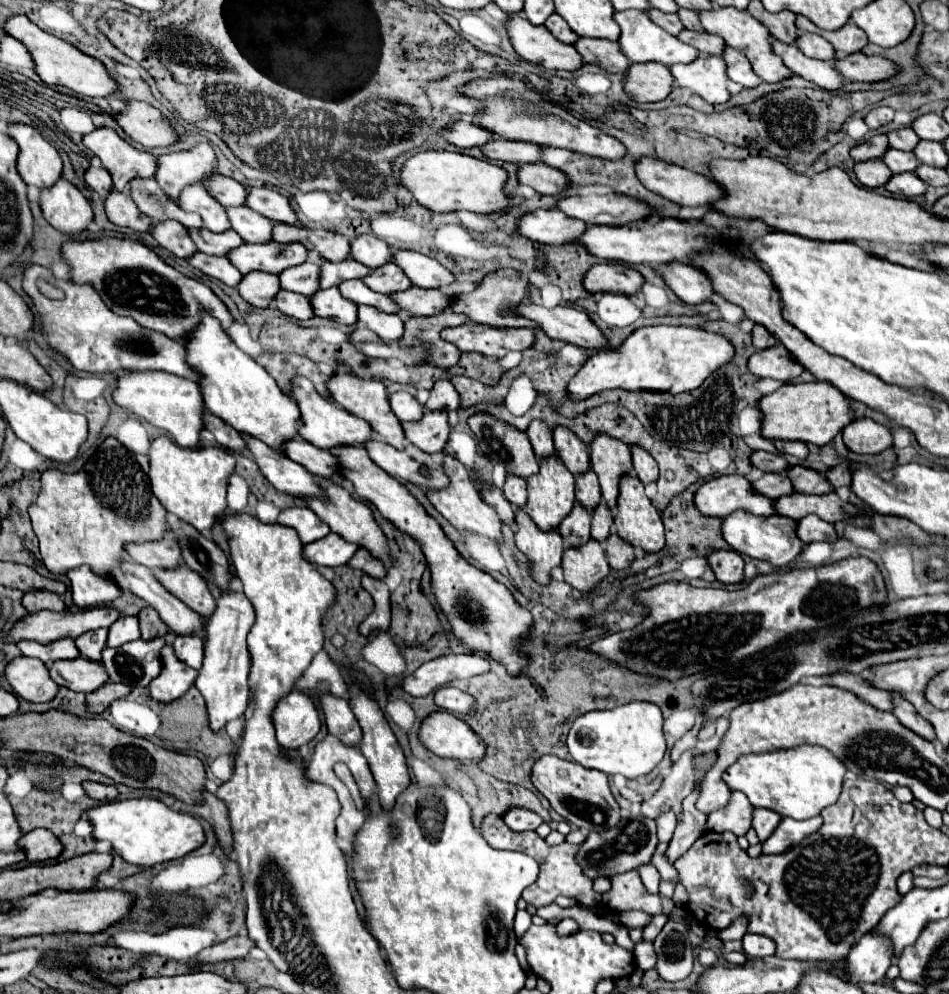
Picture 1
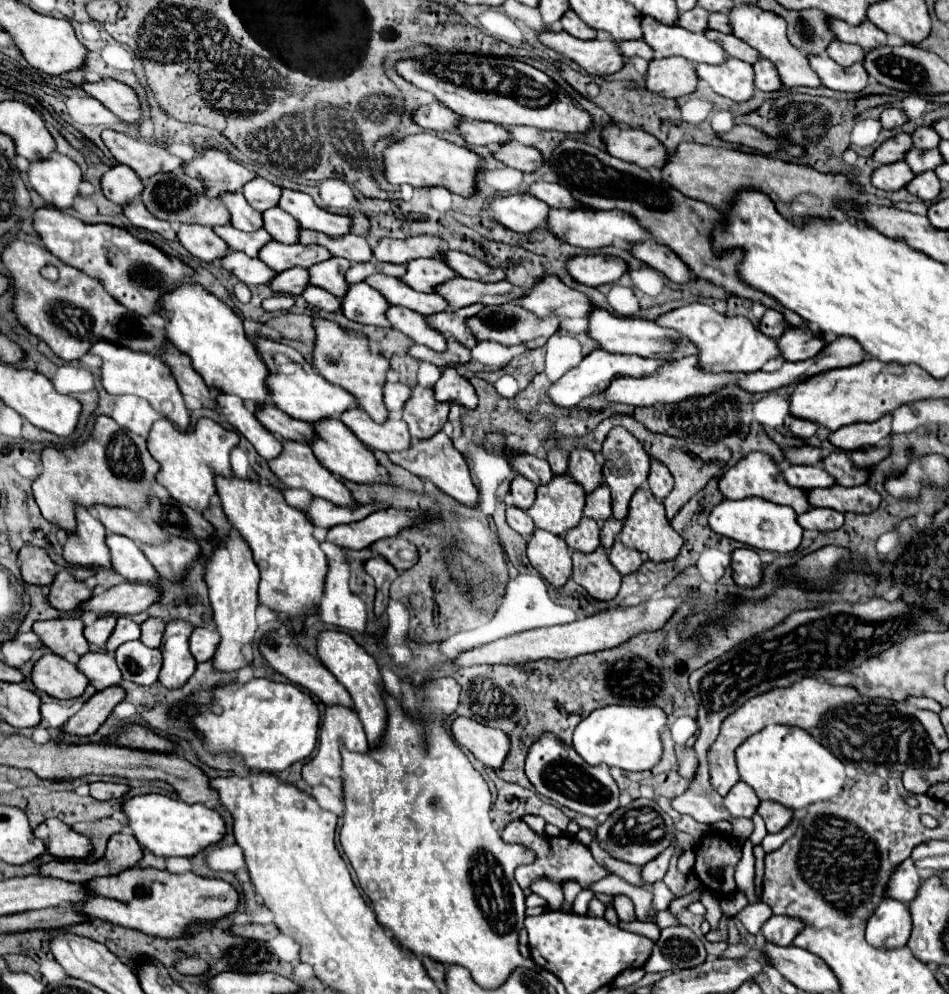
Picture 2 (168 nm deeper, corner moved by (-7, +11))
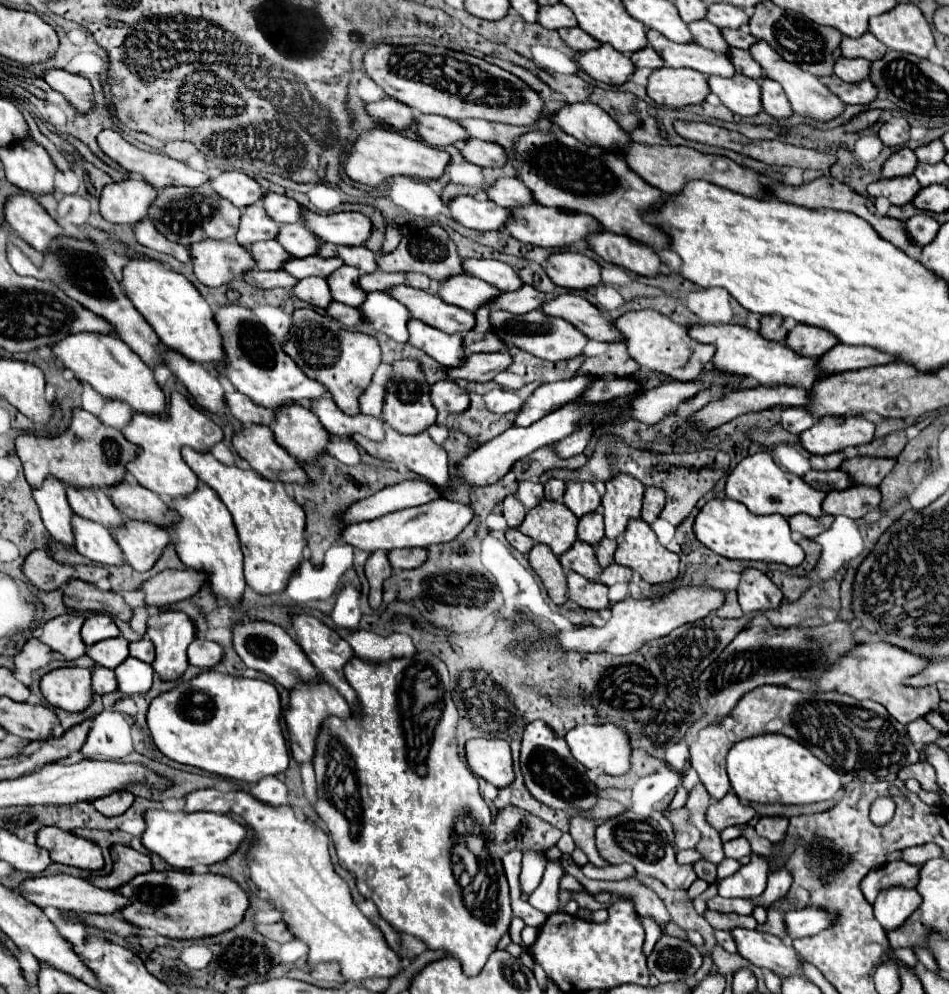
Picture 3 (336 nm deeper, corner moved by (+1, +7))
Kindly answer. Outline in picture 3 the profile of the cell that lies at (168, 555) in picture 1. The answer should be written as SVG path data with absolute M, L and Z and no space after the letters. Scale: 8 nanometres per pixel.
M67 488L67 500L77 516L97 522L111 532L125 526L121 512L115 508L111 498L103 490L79 492L77 488Z

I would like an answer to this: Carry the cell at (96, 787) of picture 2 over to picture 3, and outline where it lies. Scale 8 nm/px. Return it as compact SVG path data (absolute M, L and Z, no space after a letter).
M111 792L109 796L101 796L101 798L95 798L91 804L103 814L103 816L119 816L123 814L131 802L133 802L133 794L131 792Z

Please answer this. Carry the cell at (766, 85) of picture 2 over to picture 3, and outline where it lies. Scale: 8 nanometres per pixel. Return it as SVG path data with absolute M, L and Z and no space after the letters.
M763 76L759 80L759 86L761 86L761 104L767 114L771 114L773 118L787 118L793 114L779 82Z

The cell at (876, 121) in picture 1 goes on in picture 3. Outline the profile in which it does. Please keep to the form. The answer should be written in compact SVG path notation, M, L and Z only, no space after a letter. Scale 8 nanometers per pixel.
M895 116L881 124L879 138L885 146L903 146L909 140L909 122L903 116Z

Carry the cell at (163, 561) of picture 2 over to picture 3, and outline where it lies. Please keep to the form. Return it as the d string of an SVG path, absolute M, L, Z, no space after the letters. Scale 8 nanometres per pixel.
M127 520L127 528L115 532L115 540L121 546L129 566L137 572L147 572L161 558L171 536L167 530L159 530L151 524Z

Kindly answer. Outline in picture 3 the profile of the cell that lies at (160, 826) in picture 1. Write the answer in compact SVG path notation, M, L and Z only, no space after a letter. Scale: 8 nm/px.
M147 810L143 814L147 824L141 834L141 844L161 856L167 864L179 870L189 870L195 864L215 864L225 860L235 852L239 842L245 838L245 828L235 822L231 816L213 814L213 812L167 812L167 810Z

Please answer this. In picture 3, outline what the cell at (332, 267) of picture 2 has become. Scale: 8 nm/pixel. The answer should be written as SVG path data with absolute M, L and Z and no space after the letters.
M347 264L337 268L331 276L327 276L333 300L343 302L347 306L359 306L363 302L365 292L359 292L359 288L355 288L355 280L359 280L359 270Z

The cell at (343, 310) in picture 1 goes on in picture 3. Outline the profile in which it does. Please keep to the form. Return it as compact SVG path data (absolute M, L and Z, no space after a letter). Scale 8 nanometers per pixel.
M369 292L359 312L363 322L373 330L387 334L395 342L407 342L409 312L387 292Z

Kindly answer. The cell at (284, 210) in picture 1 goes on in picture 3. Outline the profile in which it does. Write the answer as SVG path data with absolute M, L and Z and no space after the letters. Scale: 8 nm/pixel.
M301 206L301 218L303 218L301 222L311 232L315 232L317 238L331 244L345 244L345 246L363 244L371 230L369 218L359 212L337 212L321 216Z

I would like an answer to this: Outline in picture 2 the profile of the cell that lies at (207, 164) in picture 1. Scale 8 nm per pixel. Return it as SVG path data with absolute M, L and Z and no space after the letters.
M209 148L199 158L191 160L183 168L189 176L203 180L207 196L217 198L225 192L241 192L243 186L257 178L257 172L247 170L243 164L231 160L223 150Z

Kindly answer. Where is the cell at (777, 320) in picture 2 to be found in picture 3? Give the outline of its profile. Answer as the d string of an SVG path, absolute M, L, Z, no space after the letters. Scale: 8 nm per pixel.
M761 316L759 334L771 342L783 342L787 336L787 330L783 326L783 318L781 316Z

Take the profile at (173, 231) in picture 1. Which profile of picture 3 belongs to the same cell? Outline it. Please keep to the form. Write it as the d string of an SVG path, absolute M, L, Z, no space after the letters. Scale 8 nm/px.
M233 238L229 240L199 240L189 246L191 264L197 280L205 286L223 286L233 278L241 278L245 270L255 264L251 254L239 246Z

